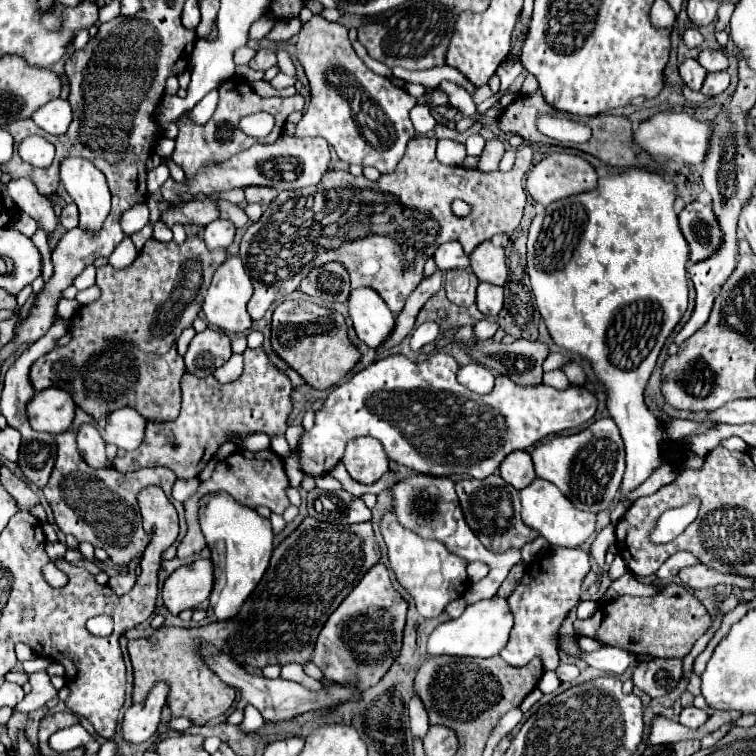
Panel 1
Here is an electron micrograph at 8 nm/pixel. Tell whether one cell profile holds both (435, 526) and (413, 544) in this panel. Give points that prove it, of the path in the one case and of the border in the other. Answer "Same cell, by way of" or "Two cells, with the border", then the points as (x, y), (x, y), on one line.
Two cells, with the border (393, 510), (396, 512), (398, 521), (404, 527), (415, 531), (424, 539), (437, 539), (441, 541), (452, 553), (464, 557), (469, 562)

